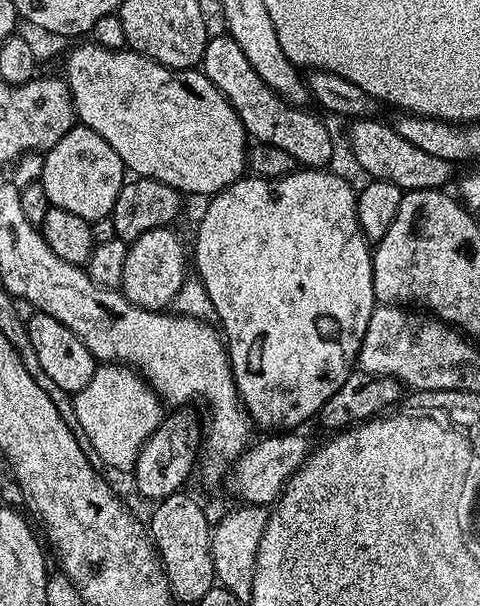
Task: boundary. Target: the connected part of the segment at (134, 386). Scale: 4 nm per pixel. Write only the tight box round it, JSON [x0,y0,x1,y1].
[72,365,162,471]

